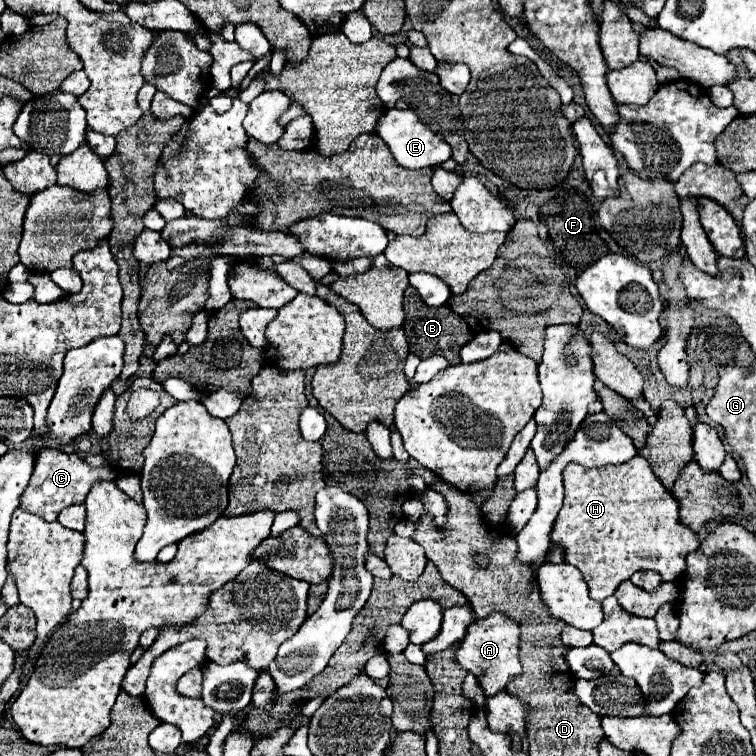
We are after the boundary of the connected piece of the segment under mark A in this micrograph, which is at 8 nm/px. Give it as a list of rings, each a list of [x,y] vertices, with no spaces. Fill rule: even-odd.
[[[495,612],[489,616],[489,620],[475,620],[461,642],[461,648],[457,650],[457,662],[475,674],[479,686],[483,688],[485,696],[495,696],[501,688],[507,686],[509,678],[521,674],[521,662],[519,662],[519,636],[517,636],[517,624],[513,620],[505,620],[501,612]]]

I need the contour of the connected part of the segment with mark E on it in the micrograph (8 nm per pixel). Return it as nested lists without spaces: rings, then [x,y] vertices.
[[[399,108],[385,110],[381,114],[381,118],[377,120],[377,130],[375,132],[385,140],[385,144],[391,148],[397,164],[403,166],[403,168],[409,168],[409,170],[435,168],[435,166],[441,166],[445,160],[451,158],[449,144],[443,138],[439,138],[435,132],[431,132],[417,118],[417,114],[411,108],[405,108],[405,110],[399,110]]]

